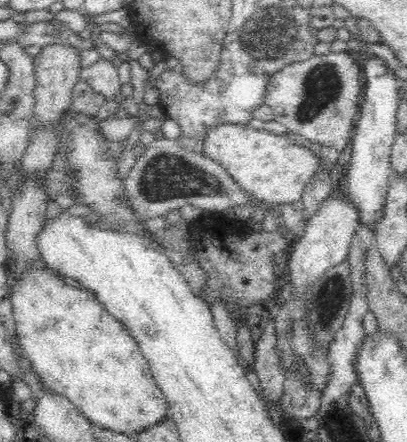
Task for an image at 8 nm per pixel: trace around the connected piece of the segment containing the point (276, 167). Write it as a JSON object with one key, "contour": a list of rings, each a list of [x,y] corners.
{"contour":[[[224,122],[210,128],[204,136],[204,156],[222,164],[232,180],[252,198],[264,204],[294,206],[302,200],[304,190],[312,184],[312,178],[326,168],[318,156],[314,156],[306,144],[292,136],[276,136],[266,130],[254,130],[250,126]]]}

